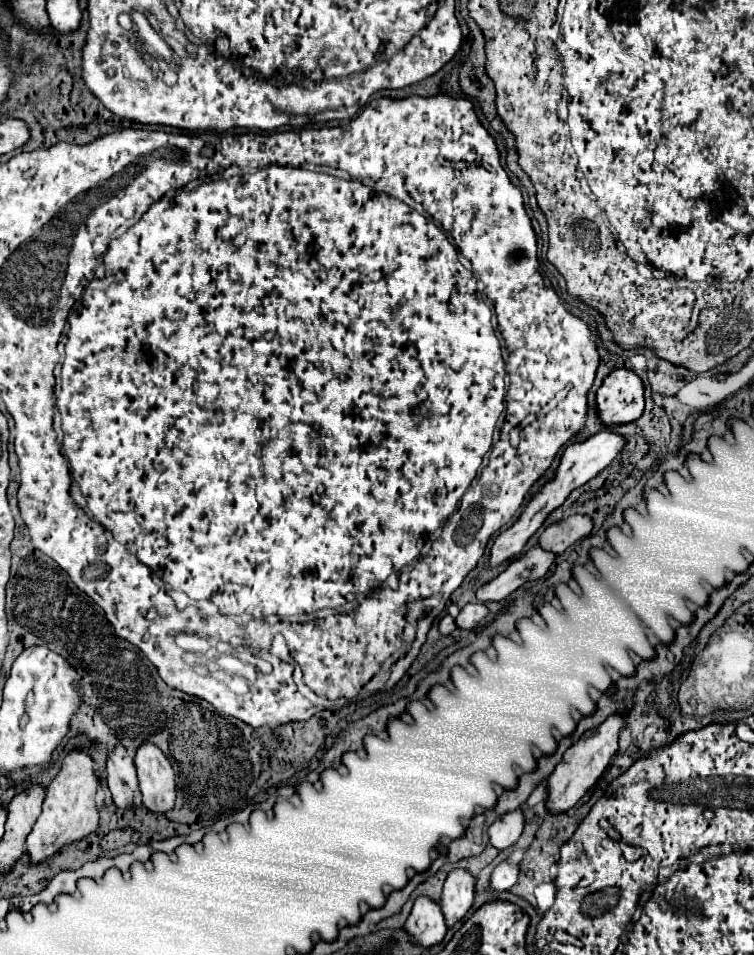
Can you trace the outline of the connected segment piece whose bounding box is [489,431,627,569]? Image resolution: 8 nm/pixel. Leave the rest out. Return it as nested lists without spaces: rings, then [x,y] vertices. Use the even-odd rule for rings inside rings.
[[[613,431],[595,433],[593,437],[589,437],[589,439],[583,441],[583,443],[573,443],[573,445],[569,445],[569,447],[565,449],[563,457],[561,457],[561,463],[559,463],[559,469],[555,471],[553,481],[549,481],[549,483],[529,501],[529,505],[527,505],[527,509],[521,513],[519,521],[517,521],[513,527],[509,527],[507,531],[503,531],[503,533],[495,539],[495,543],[493,543],[493,547],[491,547],[491,555],[489,555],[489,567],[495,569],[495,567],[499,567],[501,563],[505,563],[507,559],[511,559],[513,555],[521,553],[521,549],[525,547],[525,543],[529,541],[529,537],[541,527],[541,523],[545,521],[545,517],[547,517],[553,509],[557,509],[557,507],[567,499],[567,495],[569,495],[575,487],[585,485],[585,483],[587,483],[589,479],[593,479],[599,471],[603,471],[619,453],[623,453],[623,449],[625,449],[623,445],[627,445],[627,439],[625,439],[621,433],[613,433]]]

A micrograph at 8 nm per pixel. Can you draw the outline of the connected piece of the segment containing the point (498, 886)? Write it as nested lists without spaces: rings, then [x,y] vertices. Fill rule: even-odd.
[[[509,861],[499,863],[491,875],[491,889],[495,889],[495,891],[511,889],[519,879],[519,871],[521,871],[519,863],[509,863]]]

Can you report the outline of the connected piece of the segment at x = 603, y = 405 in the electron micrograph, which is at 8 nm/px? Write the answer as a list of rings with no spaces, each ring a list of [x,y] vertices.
[[[629,369],[611,371],[601,389],[597,391],[597,409],[601,421],[611,423],[629,423],[641,417],[645,407],[645,385]]]

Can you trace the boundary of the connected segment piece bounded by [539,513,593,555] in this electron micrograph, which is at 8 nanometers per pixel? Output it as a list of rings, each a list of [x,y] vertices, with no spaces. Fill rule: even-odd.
[[[571,515],[567,519],[563,519],[561,523],[553,523],[549,525],[541,537],[539,537],[539,545],[543,549],[549,549],[557,555],[565,553],[571,545],[575,545],[577,541],[581,541],[583,537],[587,537],[593,529],[593,519],[589,515]]]

